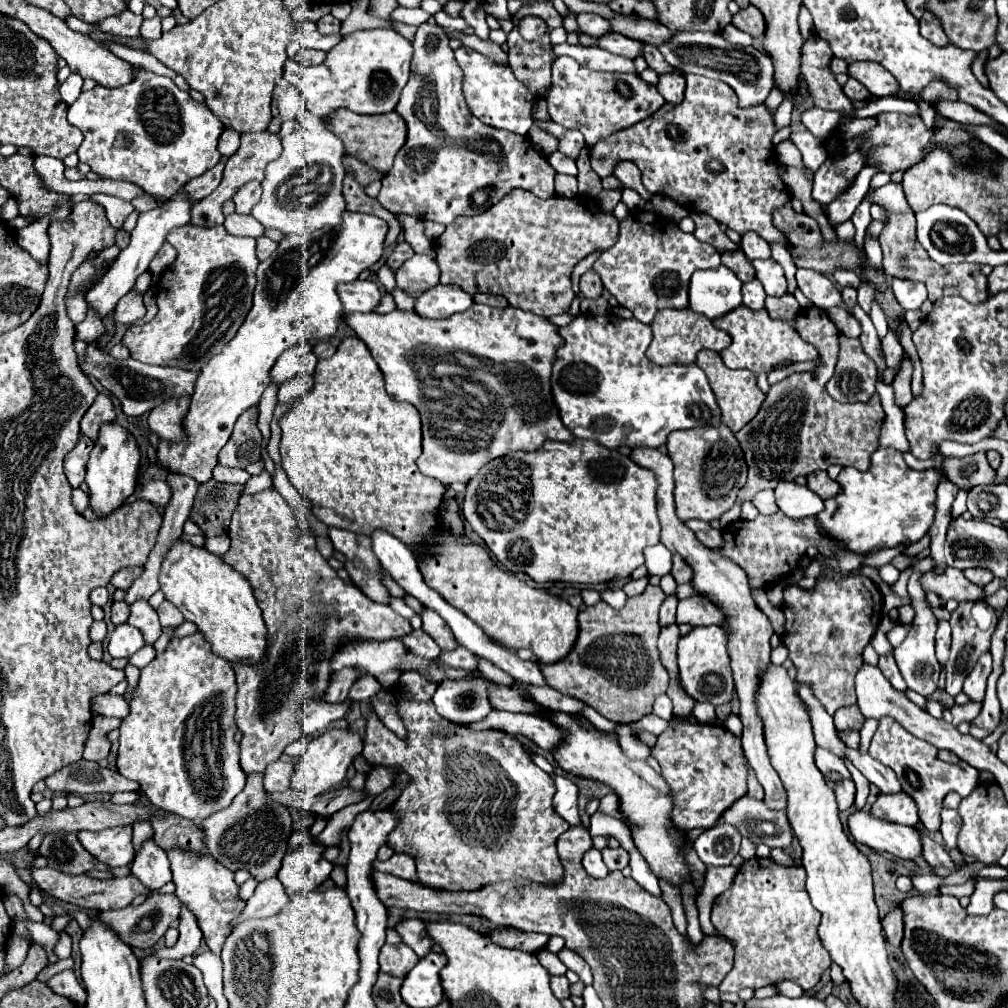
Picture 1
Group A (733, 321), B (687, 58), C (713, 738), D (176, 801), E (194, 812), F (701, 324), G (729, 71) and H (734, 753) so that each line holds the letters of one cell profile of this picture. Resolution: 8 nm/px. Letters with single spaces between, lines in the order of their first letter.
A
B G
C H
D E
F

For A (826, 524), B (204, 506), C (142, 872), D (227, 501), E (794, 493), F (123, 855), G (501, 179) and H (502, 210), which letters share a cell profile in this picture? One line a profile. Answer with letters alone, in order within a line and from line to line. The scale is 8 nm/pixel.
A
B D
C
E
F
G
H

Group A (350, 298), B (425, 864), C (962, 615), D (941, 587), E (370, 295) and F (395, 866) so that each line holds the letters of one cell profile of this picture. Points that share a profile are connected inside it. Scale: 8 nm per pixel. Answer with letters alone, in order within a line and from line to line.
A E
B
C
D
F

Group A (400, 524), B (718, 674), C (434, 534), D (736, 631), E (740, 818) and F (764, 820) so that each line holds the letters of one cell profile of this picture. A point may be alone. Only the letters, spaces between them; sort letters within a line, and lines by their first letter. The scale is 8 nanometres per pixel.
A C
B
D
E F

